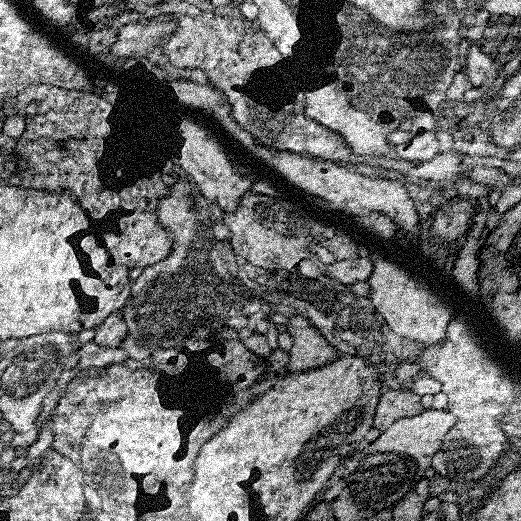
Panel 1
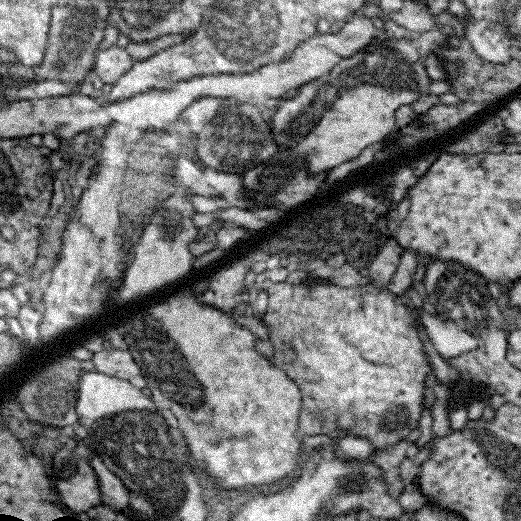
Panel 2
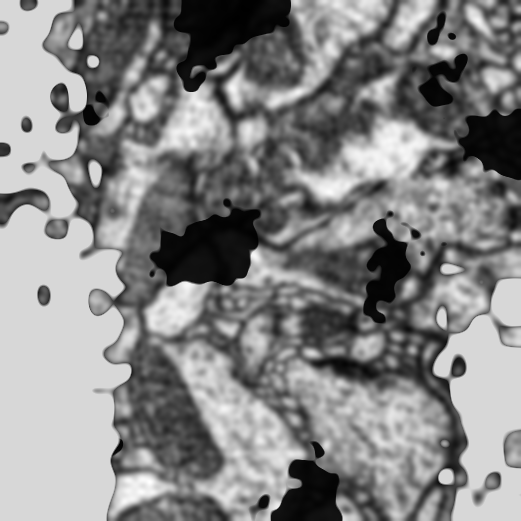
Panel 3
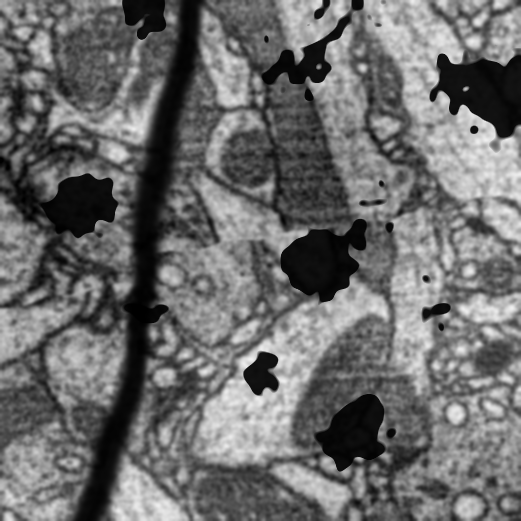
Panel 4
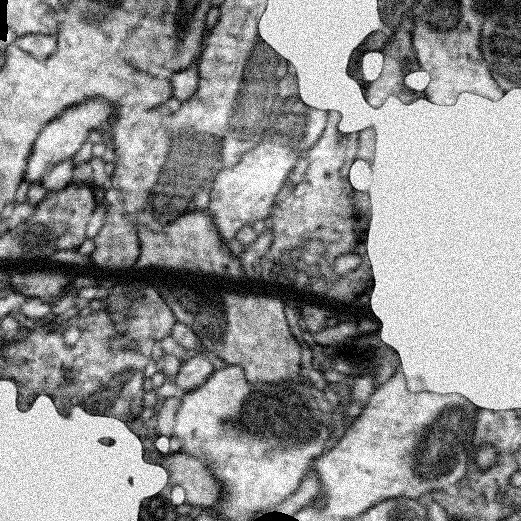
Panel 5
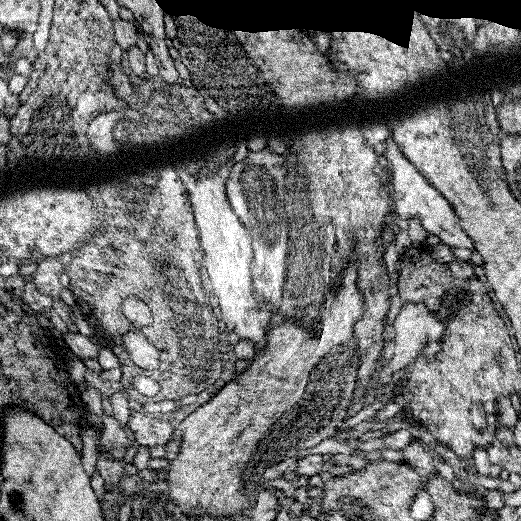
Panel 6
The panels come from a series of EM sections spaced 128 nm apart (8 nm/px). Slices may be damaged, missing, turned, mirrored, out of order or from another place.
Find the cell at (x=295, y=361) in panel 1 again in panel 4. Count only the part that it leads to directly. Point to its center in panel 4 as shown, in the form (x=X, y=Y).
(x=221, y=255)

